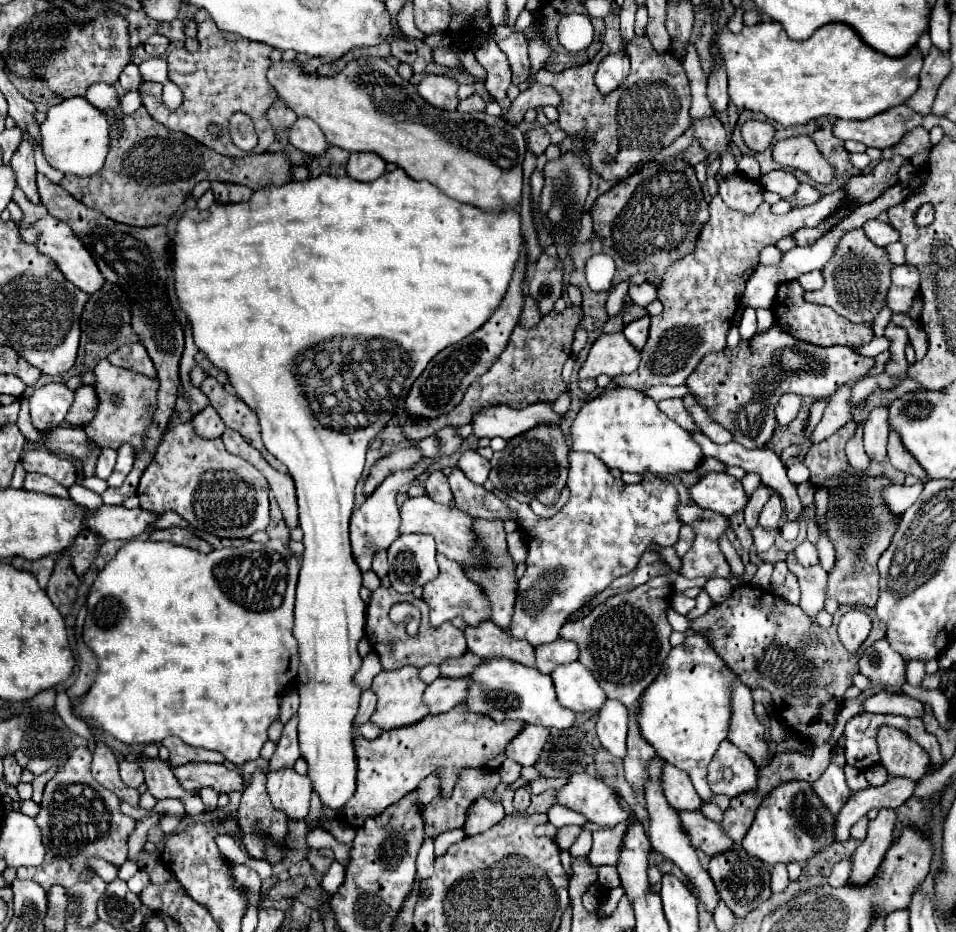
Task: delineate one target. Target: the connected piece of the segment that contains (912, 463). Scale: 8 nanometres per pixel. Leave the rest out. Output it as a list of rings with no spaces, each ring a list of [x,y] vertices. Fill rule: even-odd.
[[[890,433],[890,439],[888,439],[888,459],[898,471],[906,475],[914,475],[916,479],[926,479],[924,469],[920,469],[918,461],[900,445],[900,439],[896,437],[896,433]]]

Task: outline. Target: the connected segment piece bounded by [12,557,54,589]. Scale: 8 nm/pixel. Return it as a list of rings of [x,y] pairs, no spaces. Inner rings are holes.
[[[42,557],[42,559],[36,559],[36,561],[26,561],[26,559],[14,559],[12,561],[14,567],[22,569],[22,571],[30,571],[34,573],[34,577],[38,579],[38,585],[42,589],[46,589],[46,583],[52,575],[52,567],[54,567],[54,557]]]

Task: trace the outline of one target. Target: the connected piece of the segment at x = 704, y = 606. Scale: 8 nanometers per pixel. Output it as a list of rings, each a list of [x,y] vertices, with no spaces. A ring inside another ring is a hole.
[[[700,591],[698,597],[696,597],[696,607],[688,613],[688,617],[690,617],[690,619],[694,619],[696,615],[700,617],[700,615],[704,615],[704,611],[708,611],[710,607],[712,607],[712,601],[710,601],[708,593],[706,593],[706,591]]]

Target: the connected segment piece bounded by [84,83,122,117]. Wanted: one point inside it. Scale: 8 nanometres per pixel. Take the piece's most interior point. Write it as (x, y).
(102, 96)

